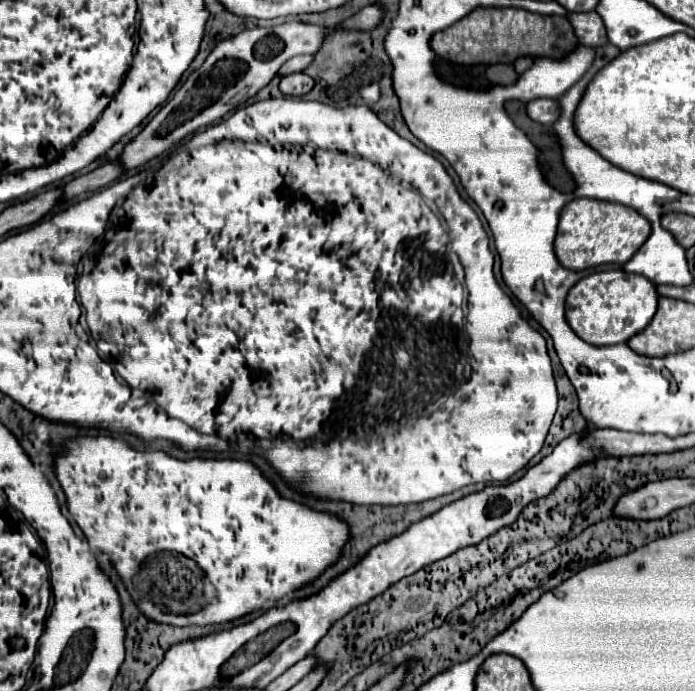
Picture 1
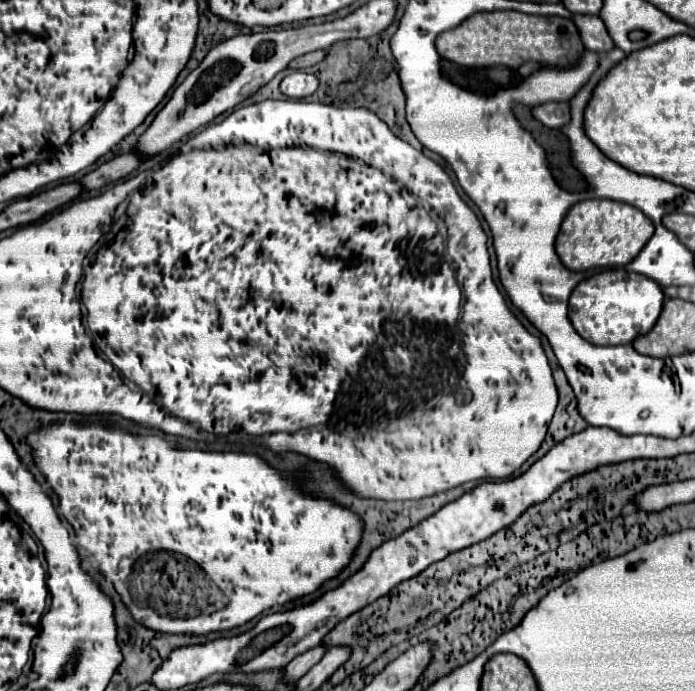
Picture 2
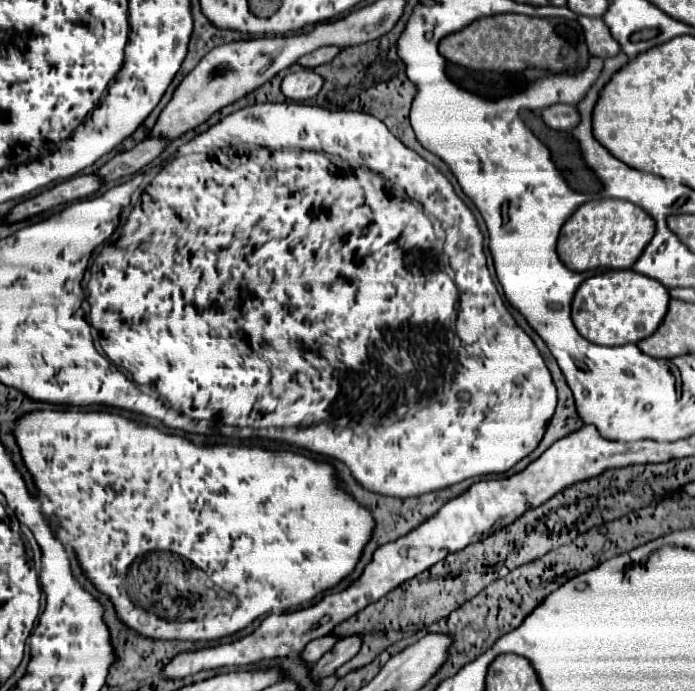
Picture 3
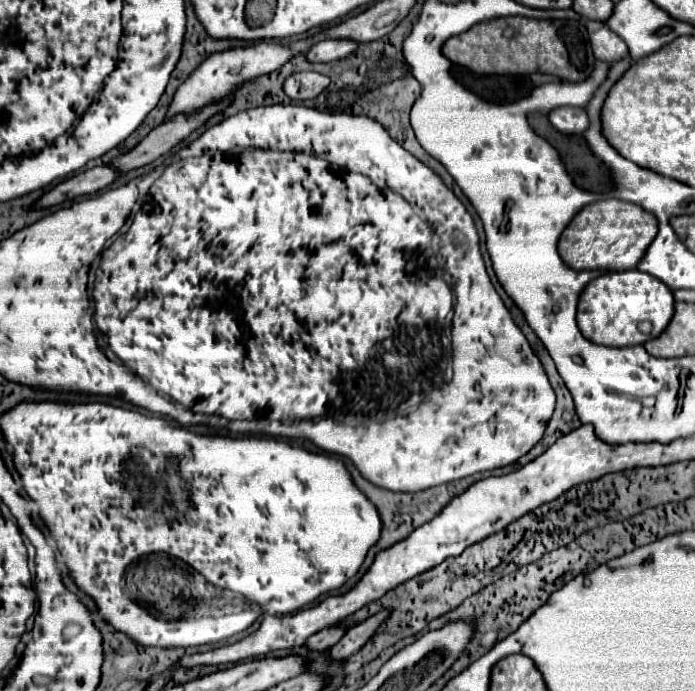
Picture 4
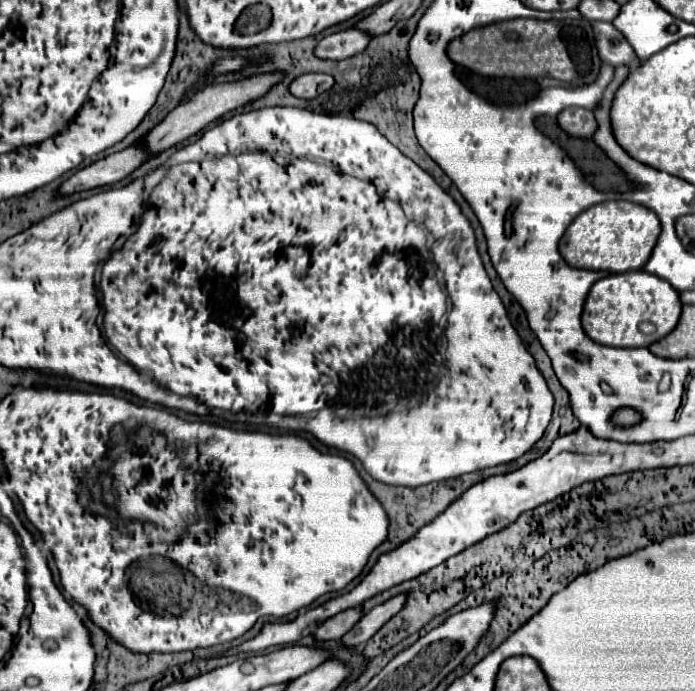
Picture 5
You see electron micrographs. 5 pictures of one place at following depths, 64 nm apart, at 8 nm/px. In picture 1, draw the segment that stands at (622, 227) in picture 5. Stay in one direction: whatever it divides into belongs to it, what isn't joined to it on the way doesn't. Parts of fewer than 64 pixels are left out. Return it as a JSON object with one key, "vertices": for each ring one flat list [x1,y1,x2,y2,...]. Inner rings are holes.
{"vertices":[[576,198,560,214,554,252,558,262,568,270,586,270,598,264,626,264,646,242,650,230,650,222,634,208,594,198]]}

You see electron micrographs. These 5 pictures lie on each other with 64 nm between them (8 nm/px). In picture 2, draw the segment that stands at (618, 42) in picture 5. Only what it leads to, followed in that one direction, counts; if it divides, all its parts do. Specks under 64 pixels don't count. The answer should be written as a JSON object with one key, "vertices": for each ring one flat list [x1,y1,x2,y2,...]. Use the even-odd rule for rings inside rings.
{"vertices":[[576,14,574,22,580,30,582,42,586,46,586,50,592,52,610,52,614,48,612,38,608,36,608,30,602,22,600,16,592,16,592,14]]}

